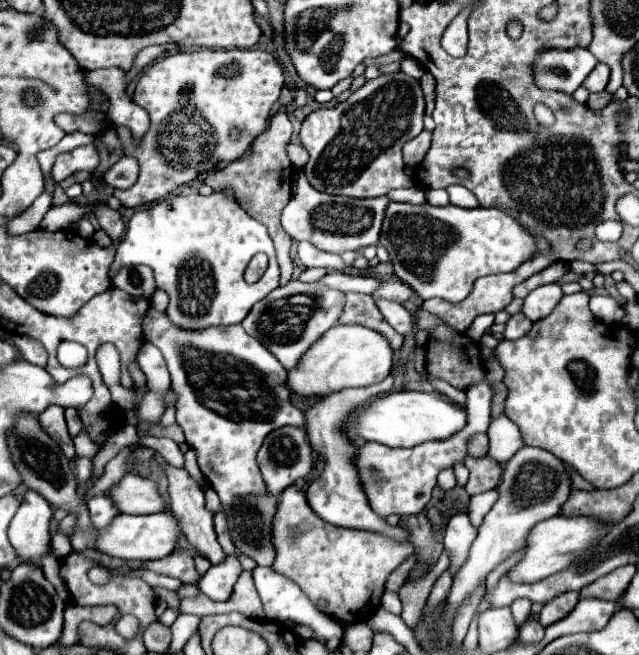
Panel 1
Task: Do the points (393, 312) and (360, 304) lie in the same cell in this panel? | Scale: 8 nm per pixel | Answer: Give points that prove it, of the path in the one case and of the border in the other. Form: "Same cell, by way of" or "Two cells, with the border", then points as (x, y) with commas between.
Two cells, with the border (374, 298), (375, 305), (380, 309), (385, 321), (397, 333), (400, 333), (401, 338)

